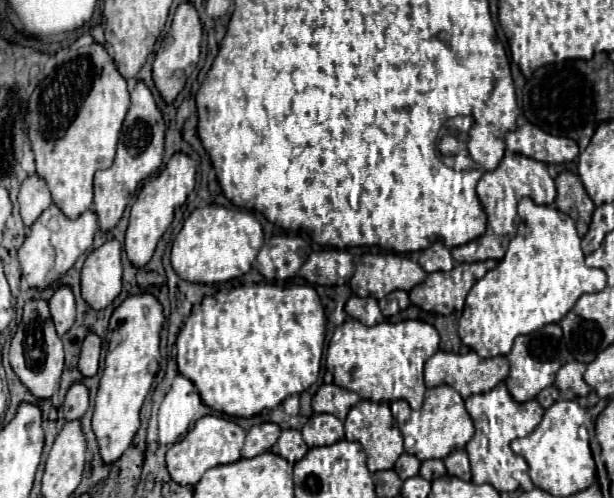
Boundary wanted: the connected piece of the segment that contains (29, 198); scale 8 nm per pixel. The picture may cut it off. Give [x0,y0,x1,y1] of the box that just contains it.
[19,174,51,226]

